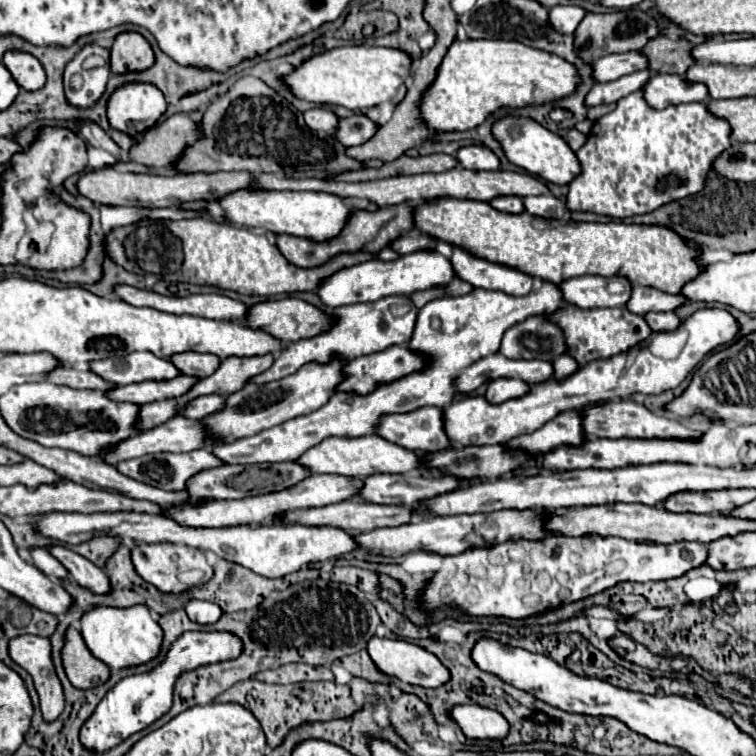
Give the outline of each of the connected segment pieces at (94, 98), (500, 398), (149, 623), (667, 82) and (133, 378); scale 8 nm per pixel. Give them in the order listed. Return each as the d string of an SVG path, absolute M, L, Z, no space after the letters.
M86 45L74 57L74 61L70 61L66 65L66 71L64 71L66 99L70 105L82 107L82 109L90 109L98 103L98 99L106 91L106 83L110 77L108 65L96 67L96 69L82 69L82 63L90 55L110 55L110 51L106 51L104 47L98 47L98 45Z
M494 379L488 383L484 397L488 403L498 405L498 403L504 403L508 399L524 397L528 391L530 391L530 387L520 379Z
M134 605L134 607L124 607L124 609L94 607L80 617L80 633L90 653L114 669L146 663L158 655L160 645L162 645L162 629L154 621L146 605Z
M654 75L654 81L644 89L646 101L654 105L654 109L664 109L676 103L704 103L710 99L708 87L704 83L688 81L678 75Z
M128 353L126 357L108 357L90 363L92 371L116 385L130 385L142 381L170 381L182 373L170 359L154 357L152 353Z

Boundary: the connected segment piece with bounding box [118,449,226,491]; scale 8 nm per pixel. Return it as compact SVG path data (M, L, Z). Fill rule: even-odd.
M198 449L198 451L190 451L190 453L154 453L154 455L144 455L144 457L136 457L130 461L122 461L118 463L118 469L122 469L122 473L126 473L128 477L148 483L152 487L164 489L164 491L186 491L188 489L188 479L192 479L194 475L214 469L214 467L222 467L226 465L224 461L220 461L210 449Z

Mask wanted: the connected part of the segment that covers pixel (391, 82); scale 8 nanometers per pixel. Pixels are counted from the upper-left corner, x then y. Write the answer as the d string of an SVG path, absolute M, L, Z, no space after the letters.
M352 45L352 47L336 47L332 51L320 53L310 61L302 63L294 73L290 73L286 83L300 99L310 103L330 103L342 105L348 109L372 109L384 101L396 97L398 87L402 87L410 75L412 57L400 49L388 47L366 47L366 45Z

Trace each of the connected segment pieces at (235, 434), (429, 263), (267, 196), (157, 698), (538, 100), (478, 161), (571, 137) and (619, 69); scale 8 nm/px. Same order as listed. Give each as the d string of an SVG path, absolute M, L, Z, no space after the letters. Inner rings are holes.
M334 361L334 365L306 365L302 373L294 373L294 377L284 377L282 381L272 381L272 383L248 383L242 387L238 393L226 397L226 409L222 413L214 413L214 417L206 417L204 425L210 425L214 433L222 433L222 437L230 437L230 441L240 439L240 437L250 437L254 433L260 433L262 429L280 425L288 419L312 413L314 409L320 409L332 395L334 395L334 385L342 381L342 369L344 363Z
M422 251L422 253L402 255L396 261L366 261L350 269L342 269L322 283L322 289L318 289L318 295L324 301L324 305L336 309L352 303L378 301L388 295L412 295L414 291L448 285L454 279L454 275L456 273L448 257L444 257L438 251Z
M238 191L220 201L228 219L238 227L266 229L274 235L294 235L308 239L312 243L326 243L340 237L342 229L348 225L354 211L352 205L346 205L342 197L318 193L318 191Z
M194 631L182 633L170 645L164 661L158 663L152 671L124 677L104 695L98 709L92 713L90 721L86 721L86 725L82 727L82 733L80 733L82 745L98 753L108 751L116 747L118 743L122 743L124 739L128 739L130 735L150 727L156 719L160 719L172 707L172 691L182 673L208 663L234 659L238 657L240 651L242 651L242 643L238 641L238 637L230 633L194 633Z
M502 39L454 41L454 45L448 49L442 61L442 69L438 69L438 81L434 81L430 93L426 93L426 97L422 99L422 117L434 131L466 131L482 125L492 113L496 113L502 107L518 109L560 101L566 95L572 95L580 83L582 77L576 65L568 63L566 59L554 53L534 49L518 41L502 41Z
M468 145L458 151L458 163L466 169L484 169L484 171L496 171L500 167L498 155L484 147L484 145Z
M570 129L570 131L566 133L566 137L564 137L564 139L566 139L566 143L568 143L574 151L578 151L578 149L586 143L586 135L584 135L584 133L580 133L578 129Z
M626 51L616 55L606 55L594 63L594 77L596 81L614 81L618 77L630 75L634 71L646 69L648 57L642 51Z

